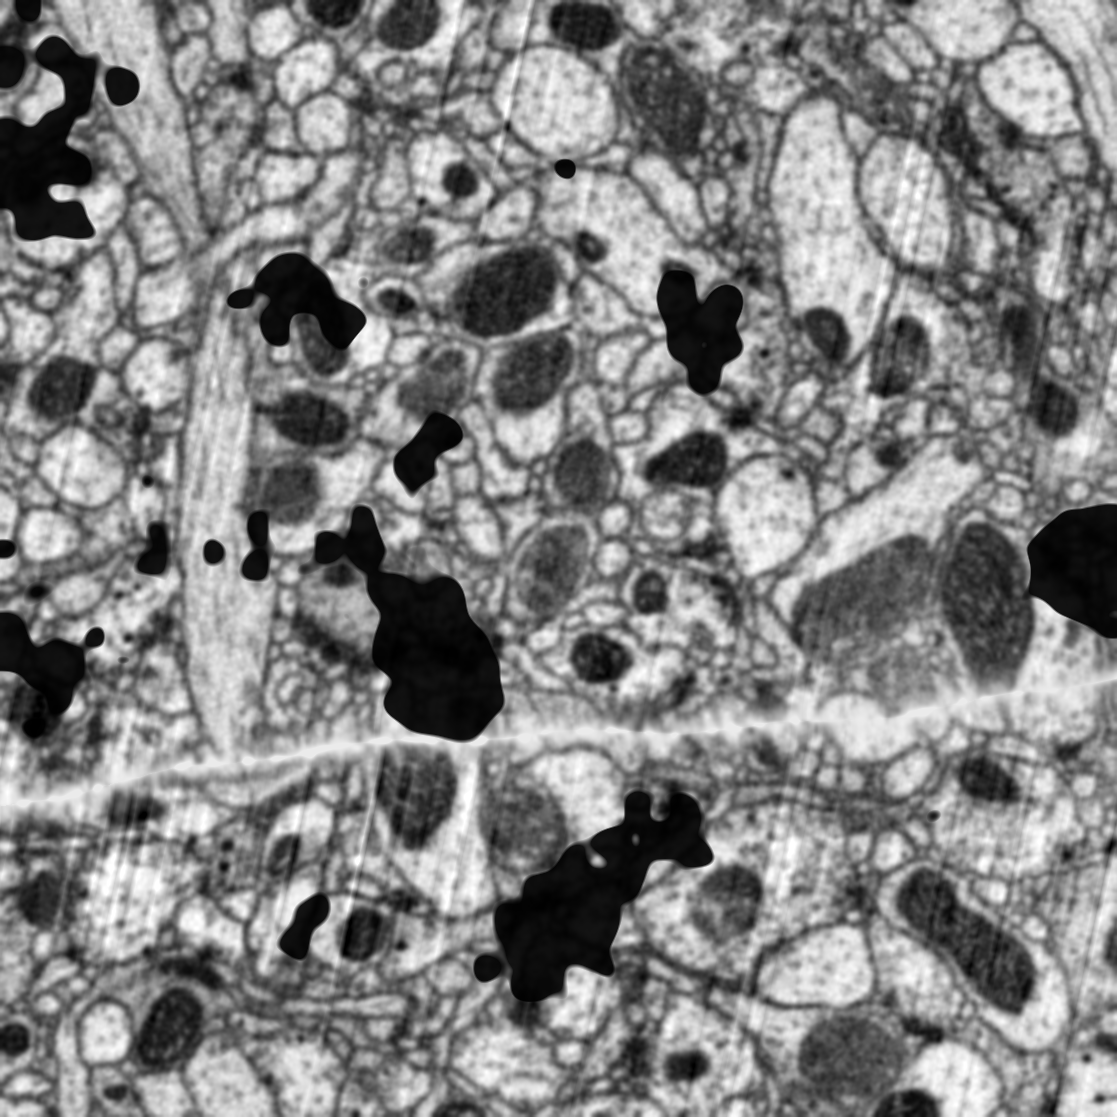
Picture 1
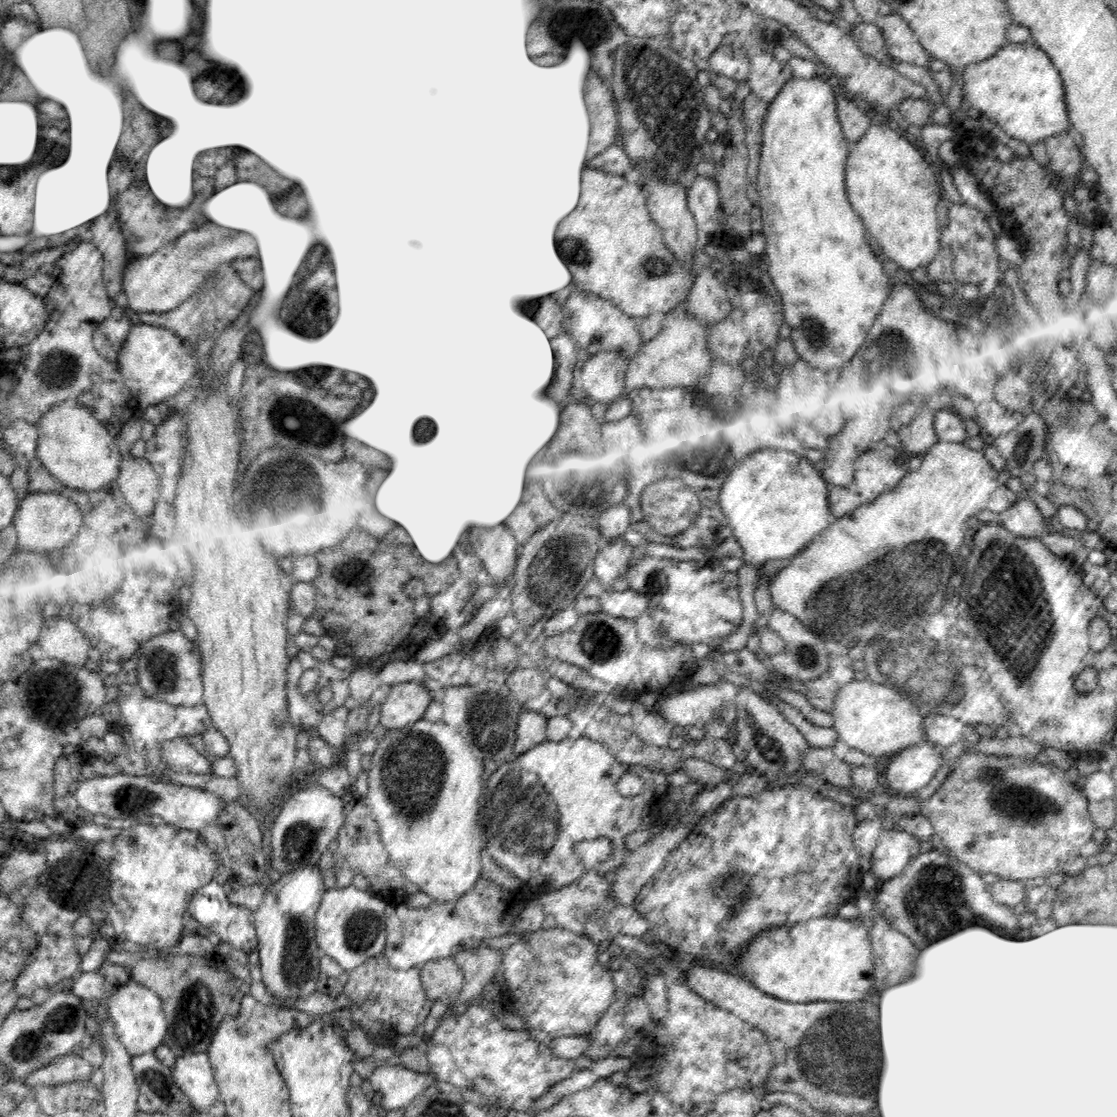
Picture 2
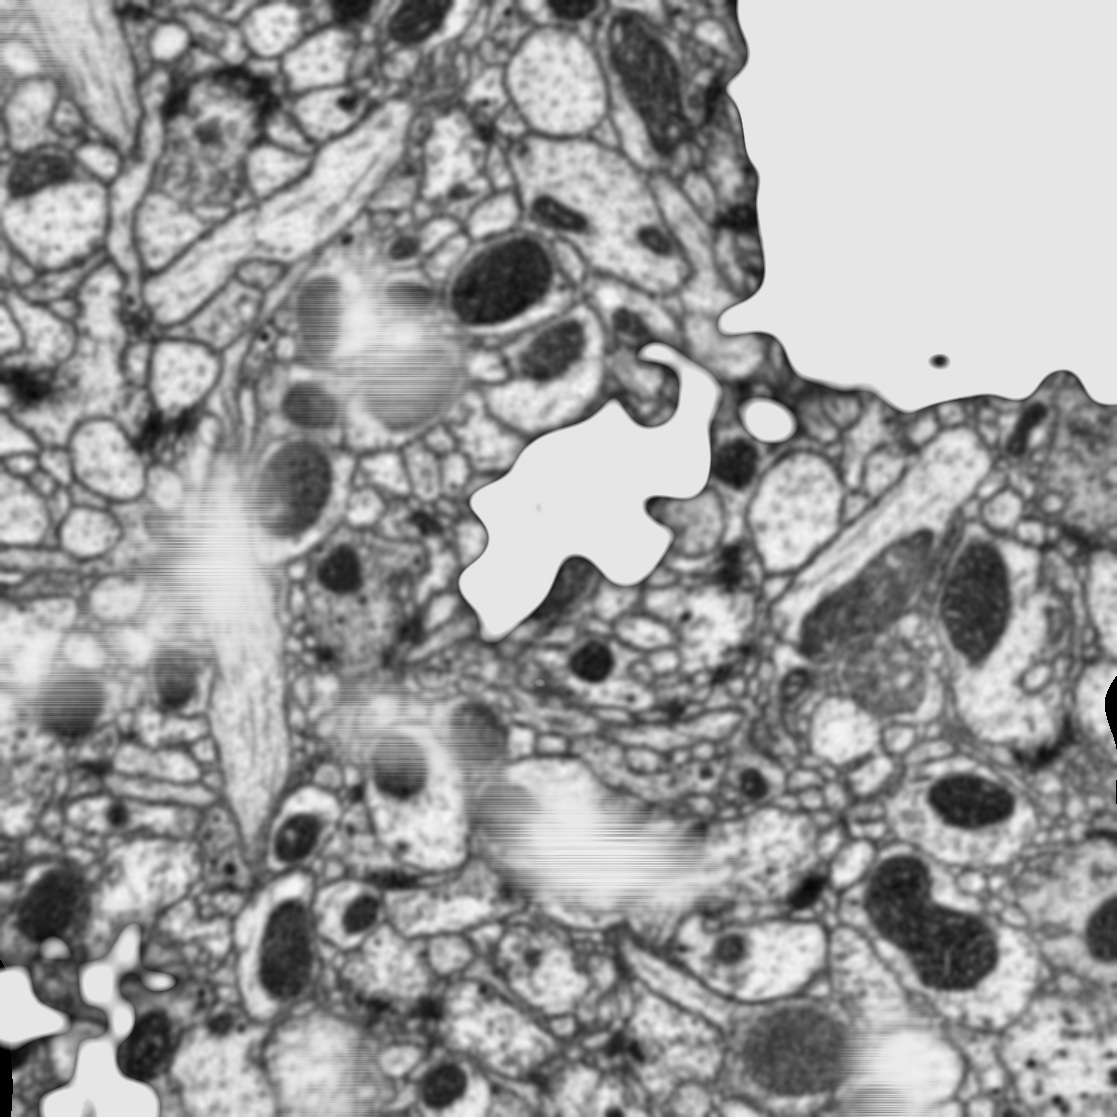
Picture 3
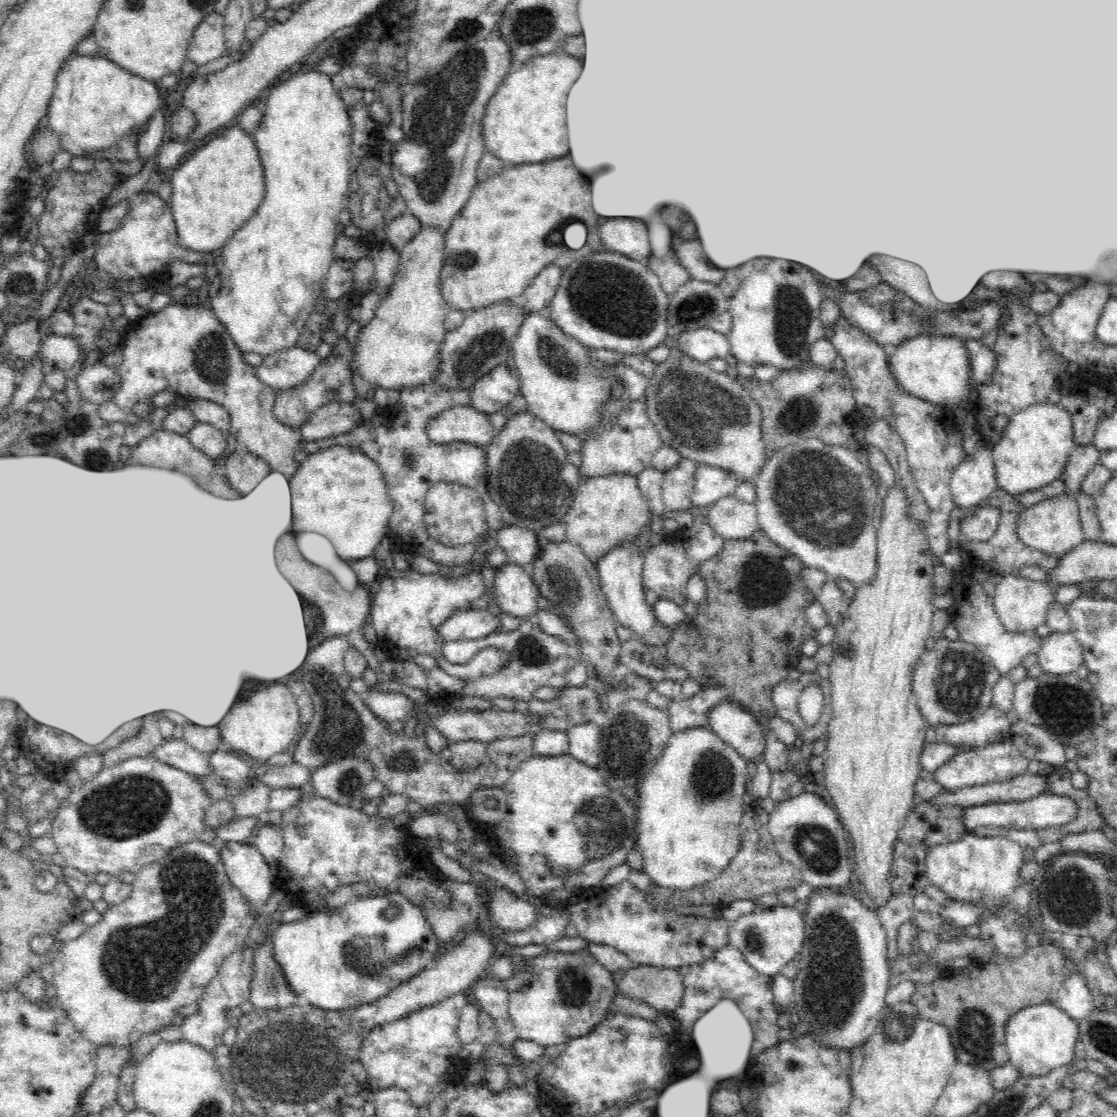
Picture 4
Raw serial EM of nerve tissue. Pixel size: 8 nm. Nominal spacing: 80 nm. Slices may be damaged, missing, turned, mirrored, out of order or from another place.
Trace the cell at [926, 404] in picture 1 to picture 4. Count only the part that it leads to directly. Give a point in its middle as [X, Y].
[205, 437]

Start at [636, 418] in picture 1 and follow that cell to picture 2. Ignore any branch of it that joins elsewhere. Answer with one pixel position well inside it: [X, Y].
[616, 436]

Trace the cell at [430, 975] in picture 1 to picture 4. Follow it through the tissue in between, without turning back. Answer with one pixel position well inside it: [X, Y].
[660, 987]

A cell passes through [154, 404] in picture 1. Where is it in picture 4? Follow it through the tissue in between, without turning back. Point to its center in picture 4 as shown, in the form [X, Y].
[937, 368]

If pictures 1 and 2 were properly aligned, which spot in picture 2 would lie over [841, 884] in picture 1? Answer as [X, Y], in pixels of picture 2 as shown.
[847, 879]

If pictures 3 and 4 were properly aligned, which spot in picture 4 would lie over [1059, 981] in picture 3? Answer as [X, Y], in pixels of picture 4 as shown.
[34, 996]

